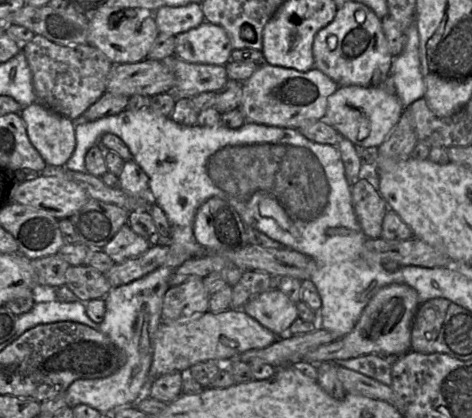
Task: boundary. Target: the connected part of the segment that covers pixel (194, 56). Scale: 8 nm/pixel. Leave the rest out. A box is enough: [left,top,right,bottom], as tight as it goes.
[174,20,232,65]

